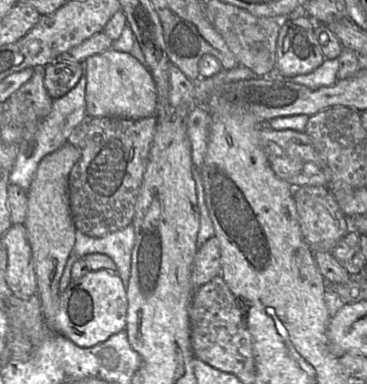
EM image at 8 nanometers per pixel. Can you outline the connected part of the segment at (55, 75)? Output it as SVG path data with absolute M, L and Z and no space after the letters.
M54 62L42 68L44 85L52 97L59 98L68 93L84 72L84 63Z

